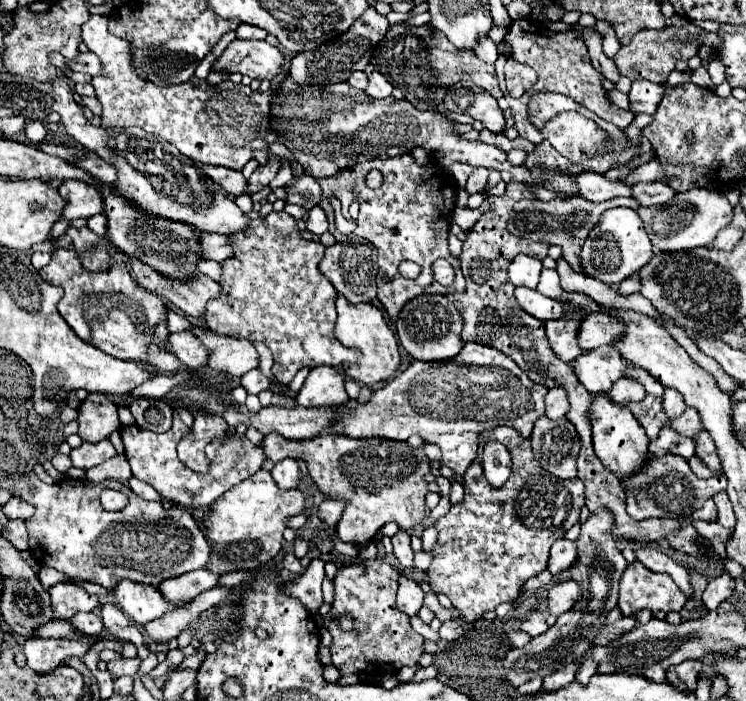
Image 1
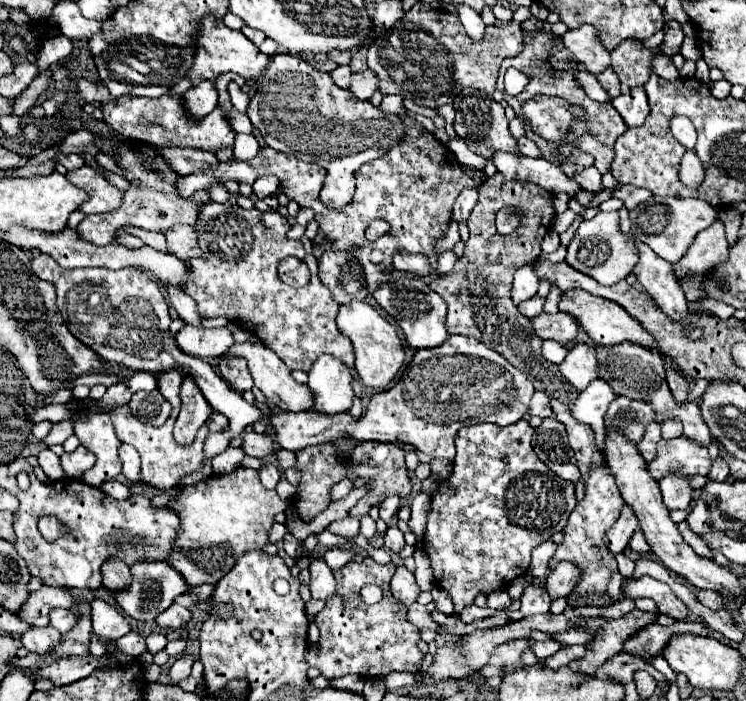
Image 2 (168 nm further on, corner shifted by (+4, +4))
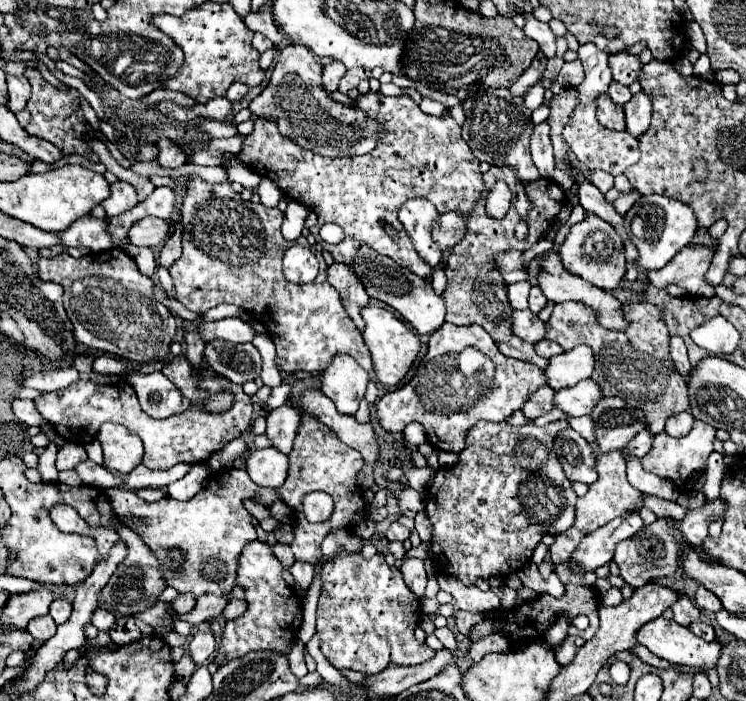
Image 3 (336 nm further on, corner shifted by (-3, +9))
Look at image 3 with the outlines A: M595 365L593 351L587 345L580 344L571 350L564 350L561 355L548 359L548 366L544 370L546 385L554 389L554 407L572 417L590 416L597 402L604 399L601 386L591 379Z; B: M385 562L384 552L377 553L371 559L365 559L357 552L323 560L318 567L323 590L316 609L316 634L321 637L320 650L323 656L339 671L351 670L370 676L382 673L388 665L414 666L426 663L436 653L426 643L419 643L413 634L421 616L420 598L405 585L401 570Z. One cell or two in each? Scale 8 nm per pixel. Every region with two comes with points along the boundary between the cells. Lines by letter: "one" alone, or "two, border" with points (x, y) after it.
A: two, border (590, 378), (584, 378), (576, 384), (561, 388), (556, 392)
B: one

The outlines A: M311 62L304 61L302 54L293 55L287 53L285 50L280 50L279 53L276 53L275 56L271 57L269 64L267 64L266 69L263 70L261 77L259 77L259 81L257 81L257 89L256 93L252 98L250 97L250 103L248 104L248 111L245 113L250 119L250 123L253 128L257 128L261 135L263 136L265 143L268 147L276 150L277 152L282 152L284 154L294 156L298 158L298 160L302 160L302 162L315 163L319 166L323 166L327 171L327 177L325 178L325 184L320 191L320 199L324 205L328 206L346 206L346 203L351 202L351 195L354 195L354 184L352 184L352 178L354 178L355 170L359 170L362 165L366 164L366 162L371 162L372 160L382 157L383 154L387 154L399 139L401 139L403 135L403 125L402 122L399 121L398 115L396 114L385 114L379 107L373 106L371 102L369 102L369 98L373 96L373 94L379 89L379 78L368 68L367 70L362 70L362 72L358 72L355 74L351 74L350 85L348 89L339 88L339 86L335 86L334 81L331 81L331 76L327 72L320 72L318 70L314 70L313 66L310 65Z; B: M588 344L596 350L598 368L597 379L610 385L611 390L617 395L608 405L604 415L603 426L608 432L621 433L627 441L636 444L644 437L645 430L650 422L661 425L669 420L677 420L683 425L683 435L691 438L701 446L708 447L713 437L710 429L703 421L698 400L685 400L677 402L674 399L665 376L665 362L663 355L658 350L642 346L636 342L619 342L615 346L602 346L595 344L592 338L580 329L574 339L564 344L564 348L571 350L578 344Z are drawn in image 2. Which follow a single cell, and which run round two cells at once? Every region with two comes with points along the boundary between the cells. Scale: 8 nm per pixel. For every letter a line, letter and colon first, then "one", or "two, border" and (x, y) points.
A: two, border (346, 89), (359, 100), (367, 100)
B: two, border (617, 396), (622, 395), (646, 402), (653, 411), (653, 420)

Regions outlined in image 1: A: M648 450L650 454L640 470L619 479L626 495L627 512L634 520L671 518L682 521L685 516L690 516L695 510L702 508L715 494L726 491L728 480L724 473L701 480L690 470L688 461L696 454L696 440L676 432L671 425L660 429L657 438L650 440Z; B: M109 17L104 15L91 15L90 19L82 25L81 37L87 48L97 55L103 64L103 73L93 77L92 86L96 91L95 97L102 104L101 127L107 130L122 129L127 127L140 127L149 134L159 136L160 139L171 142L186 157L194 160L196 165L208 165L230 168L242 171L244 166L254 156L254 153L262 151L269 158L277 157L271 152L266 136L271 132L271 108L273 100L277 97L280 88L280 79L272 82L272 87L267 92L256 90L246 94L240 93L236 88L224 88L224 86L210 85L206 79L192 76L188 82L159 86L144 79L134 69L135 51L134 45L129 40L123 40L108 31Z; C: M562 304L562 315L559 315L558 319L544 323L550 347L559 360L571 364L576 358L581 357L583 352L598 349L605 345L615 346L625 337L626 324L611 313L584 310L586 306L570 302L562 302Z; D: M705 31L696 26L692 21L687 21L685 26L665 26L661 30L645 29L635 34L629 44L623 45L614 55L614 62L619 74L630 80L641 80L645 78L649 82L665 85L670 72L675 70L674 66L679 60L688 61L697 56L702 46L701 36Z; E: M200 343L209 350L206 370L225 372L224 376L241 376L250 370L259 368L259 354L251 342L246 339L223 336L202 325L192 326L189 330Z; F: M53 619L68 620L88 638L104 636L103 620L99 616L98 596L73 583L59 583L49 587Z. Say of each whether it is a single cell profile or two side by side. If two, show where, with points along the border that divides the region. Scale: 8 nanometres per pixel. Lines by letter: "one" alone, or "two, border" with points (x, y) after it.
A: two, border (650, 454), (661, 455), (671, 452), (681, 455), (688, 460)
B: one
C: two, border (590, 311), (582, 321), (578, 333), (578, 344), (583, 351)
D: one
E: one
F: two, border (97, 611), (78, 611), (68, 620)

